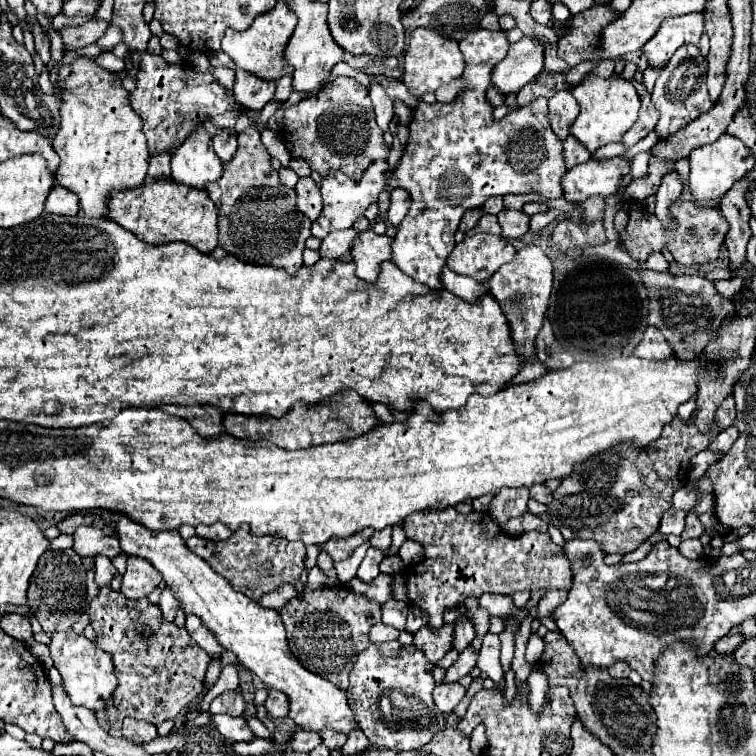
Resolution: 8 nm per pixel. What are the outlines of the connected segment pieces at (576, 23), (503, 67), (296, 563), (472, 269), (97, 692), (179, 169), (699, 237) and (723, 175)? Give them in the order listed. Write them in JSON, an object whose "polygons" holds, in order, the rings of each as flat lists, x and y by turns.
{"polygons":[[[594,4,580,14,572,14,568,20,568,30,558,36,558,56,564,58,570,66,576,66,580,60,592,58,600,30,616,16,618,12,602,4]],[[524,36,520,42,512,44,506,58,494,66,490,80,500,94,516,94,540,74,542,66,544,46,536,38]],[[240,526,240,530,234,530,232,536,224,542,204,542,204,538,192,536,186,540,186,546,200,558,204,558,220,576,230,580,234,590,240,590,254,602,258,602,264,594,278,590,282,584,294,584,304,570,306,558,306,546,302,542,256,536,248,532,248,526]],[[496,234,466,236,450,252,446,266,462,276,470,276,478,282,488,280,502,264,510,262,516,248,508,238]],[[72,630,62,632,62,634,52,634,50,652,52,652,54,666,58,668,62,680,64,680,64,690,68,692,72,704,90,708,94,712,104,712,118,686,110,654,104,650,98,650,92,640,84,638,82,634,76,634]],[[204,128,192,132,172,154,172,182,206,188,208,182,216,182,224,172,224,166,212,150,212,140]],[[626,200,620,204,618,214,614,216,614,228,620,236,620,242,626,246,628,254,638,264,644,264,652,252,662,252,662,250,672,252,674,260,680,264,686,264,686,266,704,264,704,262,718,258,720,246,728,232,728,222,720,214,718,208,702,208,702,206,696,206,694,202,676,200,670,206,670,218,674,218,676,228,664,230,664,226,658,222,654,212,648,212,636,200]],[[722,134,714,144,692,150,688,160,690,160,690,176,688,176,690,194,698,202,716,200,724,196,736,180,744,178,754,168,754,156,750,154,750,150,740,140,732,138,730,134]]]}

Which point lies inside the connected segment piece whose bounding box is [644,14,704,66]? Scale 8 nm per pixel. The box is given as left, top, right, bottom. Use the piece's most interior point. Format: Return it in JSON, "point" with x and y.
{"point":[673,32]}

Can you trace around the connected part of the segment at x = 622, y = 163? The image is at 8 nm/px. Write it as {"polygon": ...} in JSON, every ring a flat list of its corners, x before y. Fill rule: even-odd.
{"polygon":[[588,160,564,174,564,198,584,202,590,196,612,196,618,190,620,178,630,172,628,160]]}

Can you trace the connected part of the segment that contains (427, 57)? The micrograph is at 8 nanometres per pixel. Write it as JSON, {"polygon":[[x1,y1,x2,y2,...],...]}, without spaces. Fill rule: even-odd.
{"polygon":[[416,28,410,34,408,50,404,54,404,76,402,82,414,96,422,96,426,92,434,92,438,86,456,80,464,70,464,58,458,50,458,42,446,38,430,28]]}

